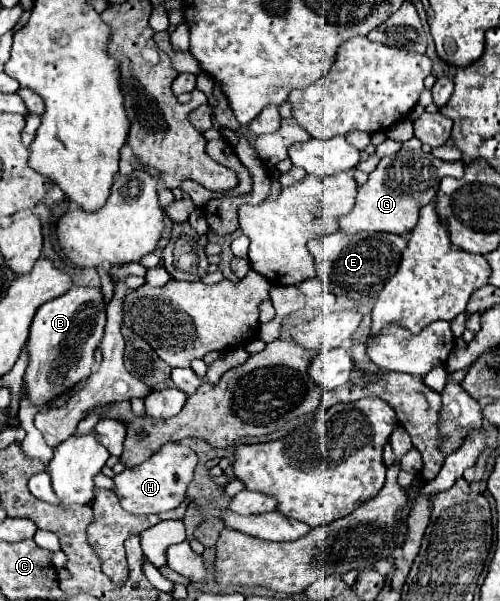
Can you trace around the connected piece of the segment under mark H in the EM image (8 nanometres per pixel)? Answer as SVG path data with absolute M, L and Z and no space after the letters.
M167 443L157 451L153 457L149 457L145 463L125 469L123 473L115 475L115 493L121 501L121 507L135 515L151 515L161 511L171 511L179 507L185 499L185 489L189 481L193 479L193 471L197 467L197 455L179 443Z

